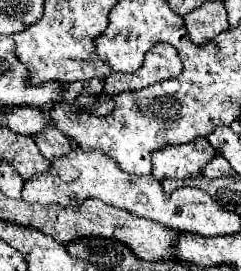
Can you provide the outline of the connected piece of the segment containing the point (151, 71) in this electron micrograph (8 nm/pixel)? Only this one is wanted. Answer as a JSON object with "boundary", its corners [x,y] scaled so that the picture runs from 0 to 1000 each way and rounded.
{"boundary":[[[647,162],[614,199],[598,236],[539,273],[506,266],[465,266],[432,303],[432,339],[473,354],[498,339],[539,339],[539,332],[589,332],[639,303],[664,303],[680,288],[730,288],[747,273],[747,207],[730,177],[705,162]]]}

